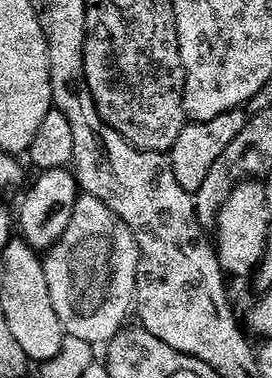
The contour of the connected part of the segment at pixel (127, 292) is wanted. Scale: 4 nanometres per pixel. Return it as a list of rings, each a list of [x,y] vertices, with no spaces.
[[[83,194],[72,213],[72,221],[68,221],[68,229],[64,229],[64,237],[60,237],[58,244],[50,248],[44,262],[48,293],[52,297],[56,317],[60,317],[62,322],[62,330],[69,338],[88,341],[91,345],[106,345],[127,326],[126,318],[129,315],[131,318],[138,294],[140,256],[134,232],[124,225],[124,221],[120,221],[120,217],[116,217],[116,213],[112,213],[112,209],[108,209],[108,205]]]

